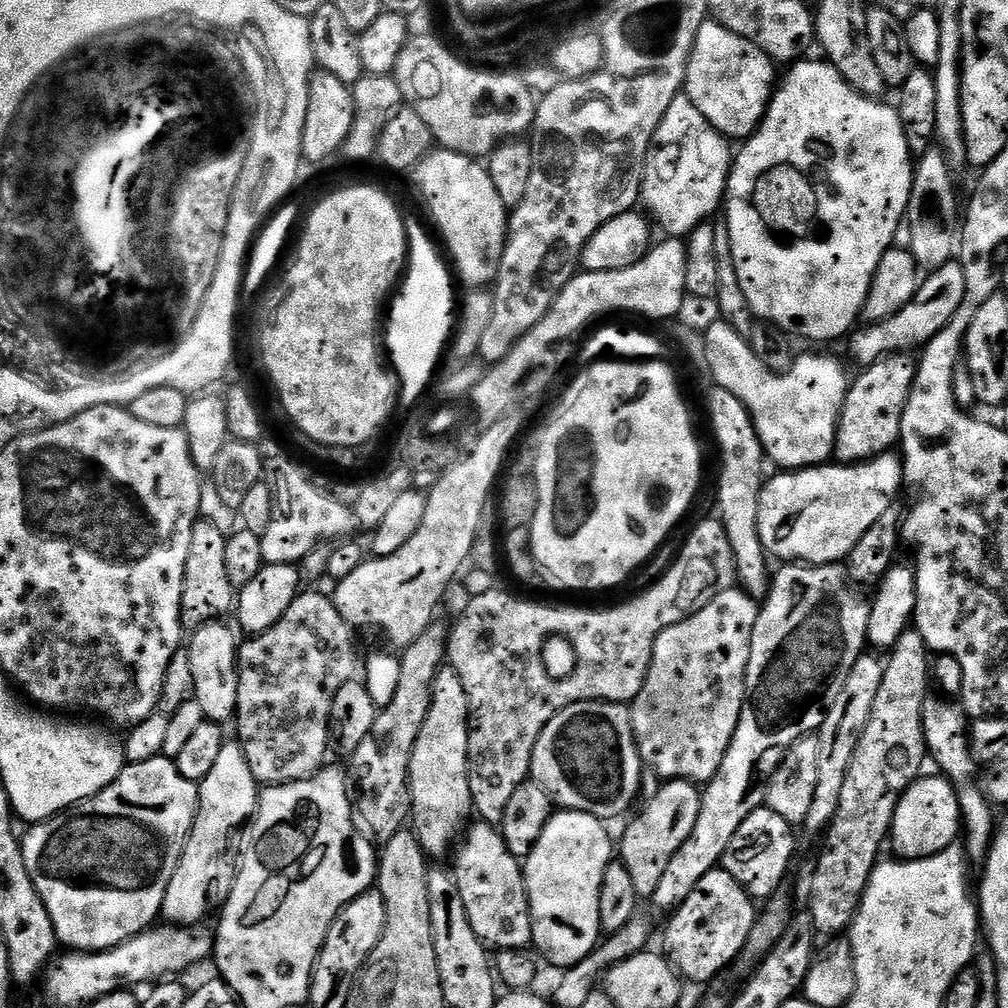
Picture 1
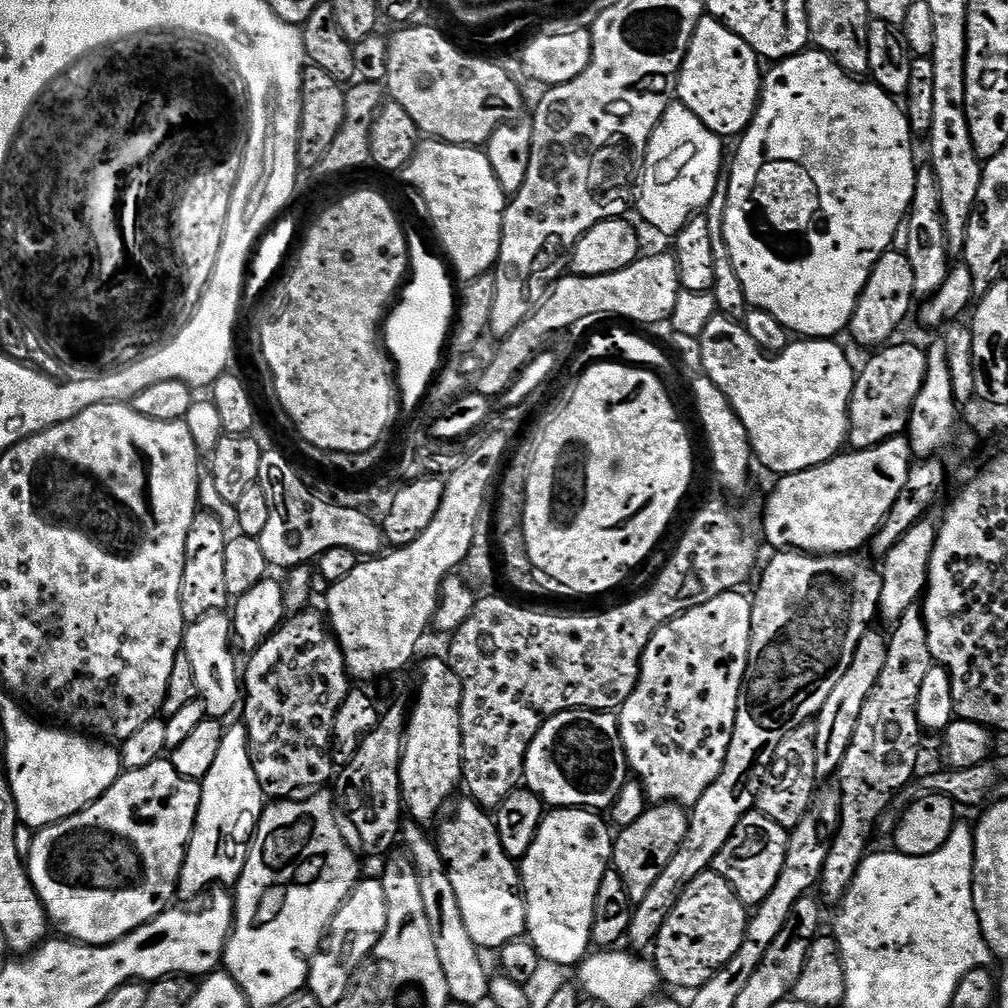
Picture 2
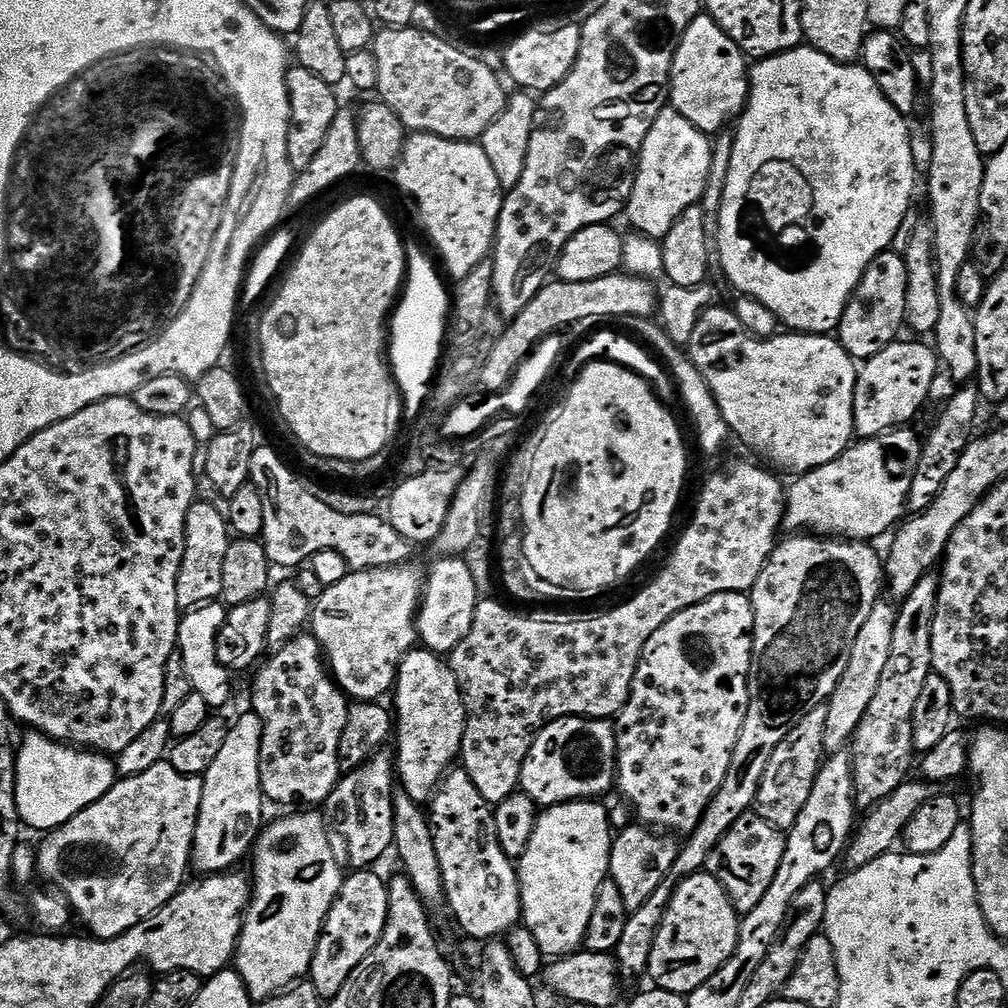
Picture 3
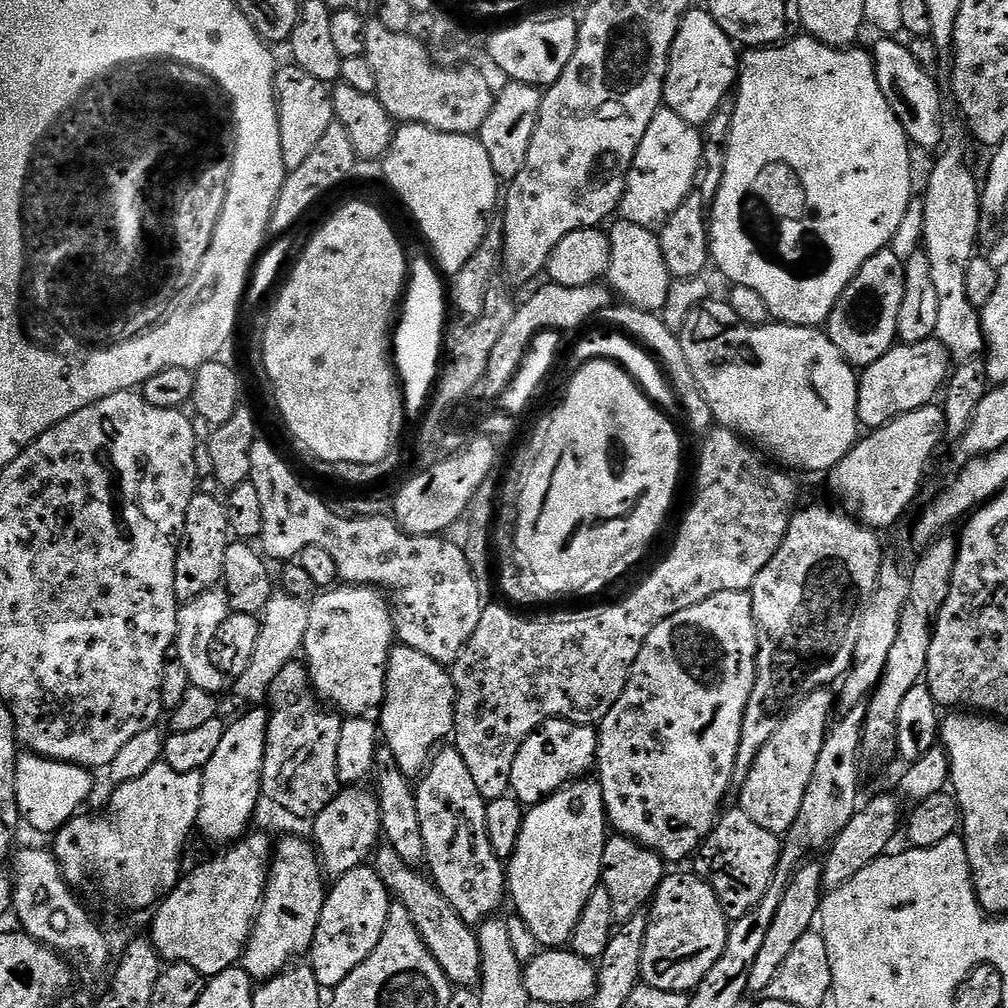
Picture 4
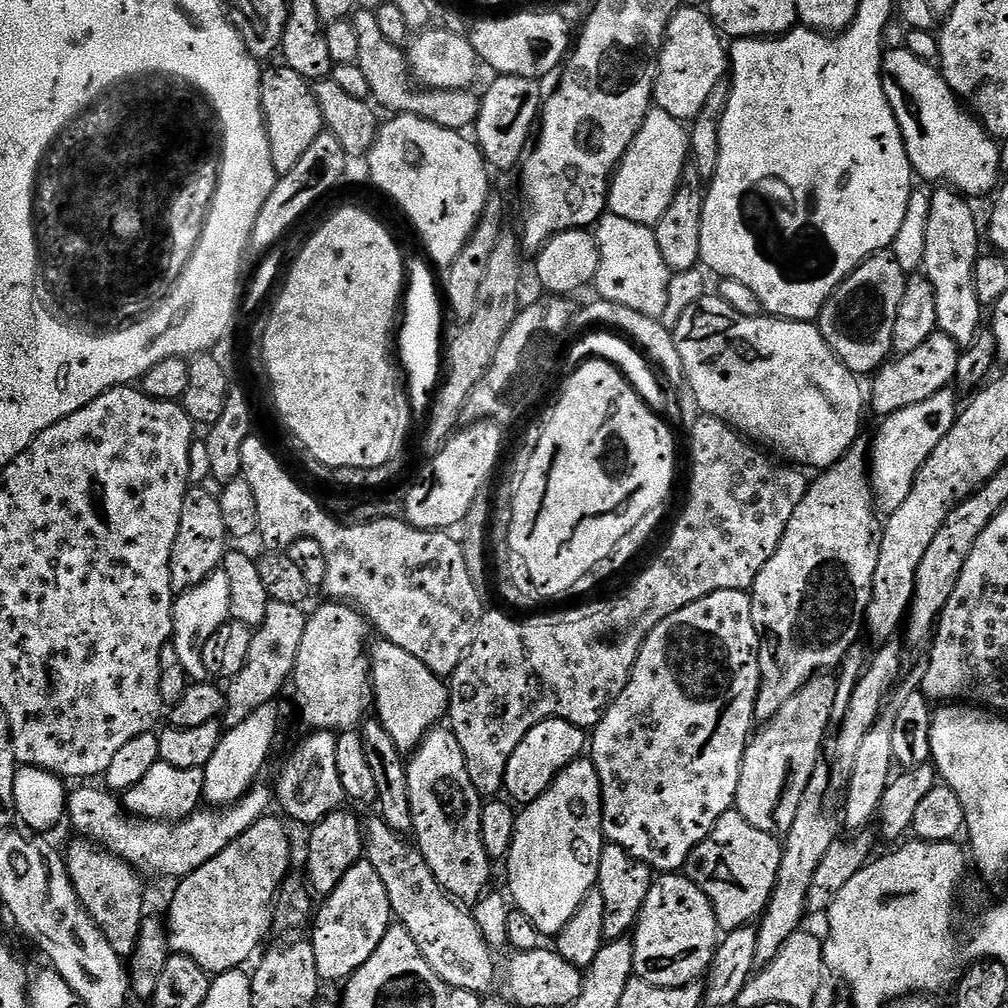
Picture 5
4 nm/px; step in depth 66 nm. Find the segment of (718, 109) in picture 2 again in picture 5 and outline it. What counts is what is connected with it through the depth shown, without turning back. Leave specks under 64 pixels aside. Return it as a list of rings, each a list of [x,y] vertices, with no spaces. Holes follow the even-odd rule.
[[[682,6],[672,15],[656,66],[656,84],[652,87],[655,107],[666,110],[670,118],[691,122],[710,98],[714,86],[725,83],[730,72],[730,52],[722,33],[702,8]]]

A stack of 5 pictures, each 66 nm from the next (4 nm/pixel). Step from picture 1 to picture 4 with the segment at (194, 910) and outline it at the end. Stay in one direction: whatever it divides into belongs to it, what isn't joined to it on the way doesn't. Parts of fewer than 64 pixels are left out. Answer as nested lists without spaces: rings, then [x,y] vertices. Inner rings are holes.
[[[252,706],[245,716],[237,718],[233,724],[229,723],[222,734],[222,742],[218,742],[218,750],[214,750],[214,758],[203,768],[202,806],[198,821],[198,832],[208,840],[213,840],[220,846],[231,846],[249,831],[248,823],[256,812],[256,803],[261,803],[260,775],[264,761],[264,747],[266,746],[266,730],[268,729],[269,709],[264,706]]]

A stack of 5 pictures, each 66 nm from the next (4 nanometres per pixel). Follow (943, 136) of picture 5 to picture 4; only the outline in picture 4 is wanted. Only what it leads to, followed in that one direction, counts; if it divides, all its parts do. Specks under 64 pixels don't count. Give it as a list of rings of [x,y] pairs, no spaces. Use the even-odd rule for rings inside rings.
[[[880,38],[871,54],[878,86],[882,86],[882,94],[886,94],[886,102],[890,102],[909,141],[915,147],[917,144],[920,148],[939,149],[940,139],[944,136],[944,108],[940,105],[939,86],[928,77],[931,75],[925,69],[918,66],[918,62],[914,62],[914,54],[910,54],[907,43],[899,44],[896,38]]]

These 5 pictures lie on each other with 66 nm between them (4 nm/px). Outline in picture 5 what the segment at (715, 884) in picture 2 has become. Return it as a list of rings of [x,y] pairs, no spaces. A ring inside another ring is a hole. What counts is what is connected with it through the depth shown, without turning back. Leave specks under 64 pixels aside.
[[[660,874],[653,879],[650,894],[631,933],[634,946],[634,976],[659,988],[695,984],[712,967],[722,933],[714,918],[710,898],[683,874]]]

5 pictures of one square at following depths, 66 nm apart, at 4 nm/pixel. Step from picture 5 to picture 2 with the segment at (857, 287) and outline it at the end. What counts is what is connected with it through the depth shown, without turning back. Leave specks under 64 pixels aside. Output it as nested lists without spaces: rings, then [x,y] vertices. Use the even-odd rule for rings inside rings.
[[[900,250],[884,252],[872,267],[870,278],[856,303],[852,320],[848,323],[847,331],[852,332],[853,342],[864,348],[872,348],[868,350],[885,347],[895,337],[892,335],[903,326],[904,319],[912,308],[912,300],[916,299],[914,269],[910,266],[910,258]]]

